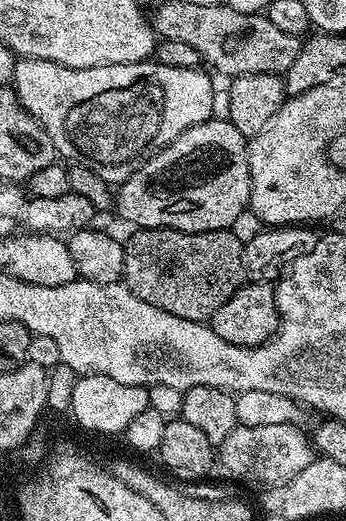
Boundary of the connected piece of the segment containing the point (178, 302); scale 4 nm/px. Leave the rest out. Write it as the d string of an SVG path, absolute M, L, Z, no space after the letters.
M137 228L130 238L124 239L125 272L124 285L129 287L139 300L147 300L147 304L155 304L155 308L163 308L163 312L171 312L171 316L179 316L183 320L208 323L217 309L227 304L235 296L240 286L244 286L245 265L243 264L243 242L233 235L232 229L212 230L211 232L183 232L182 230L146 230Z

